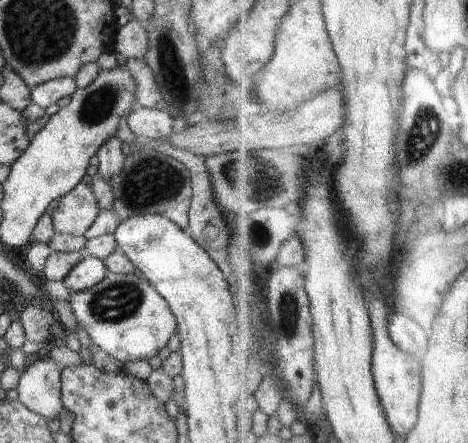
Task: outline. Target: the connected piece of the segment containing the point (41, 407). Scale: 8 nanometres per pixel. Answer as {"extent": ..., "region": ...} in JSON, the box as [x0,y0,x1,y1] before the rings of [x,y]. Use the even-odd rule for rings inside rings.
{"extent":[16,356,64,420],"region":[[[50,356],[35,361],[20,374],[16,387],[17,400],[45,420],[59,418],[64,409],[60,395],[60,372],[61,369]]]}

